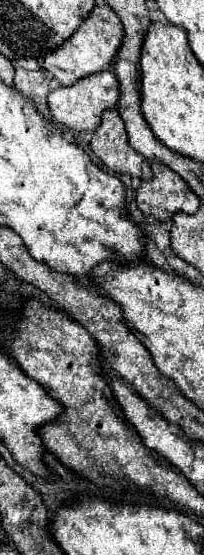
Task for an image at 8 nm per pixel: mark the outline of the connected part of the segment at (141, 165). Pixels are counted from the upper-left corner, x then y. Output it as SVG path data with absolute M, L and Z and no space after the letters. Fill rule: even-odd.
M115 109L103 113L103 121L91 139L93 153L103 161L103 165L113 173L127 173L139 177L141 181L151 179L149 161L143 159L127 141L123 119Z

